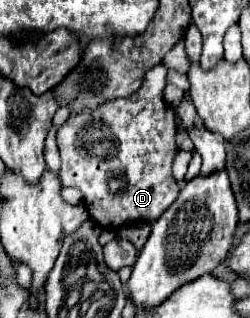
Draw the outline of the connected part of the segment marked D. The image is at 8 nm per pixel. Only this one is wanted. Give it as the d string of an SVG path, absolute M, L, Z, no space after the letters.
M154 66L146 74L144 84L130 98L118 98L110 106L100 106L98 110L84 110L80 114L70 114L66 124L58 130L56 142L62 158L60 180L62 186L78 188L84 194L84 206L90 218L100 228L120 228L122 224L144 220L154 222L178 196L180 186L172 176L172 162L178 154L174 134L176 134L176 112L164 102L162 90L166 86L166 68Z

